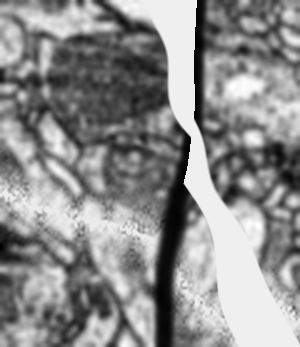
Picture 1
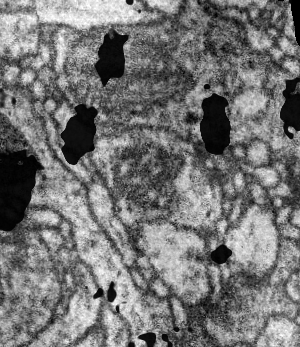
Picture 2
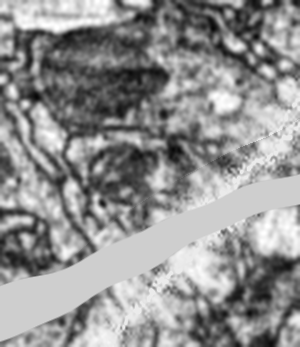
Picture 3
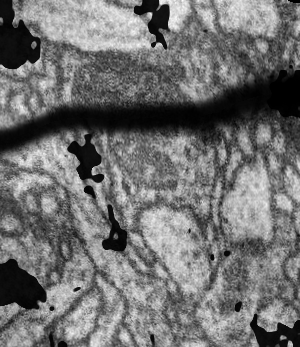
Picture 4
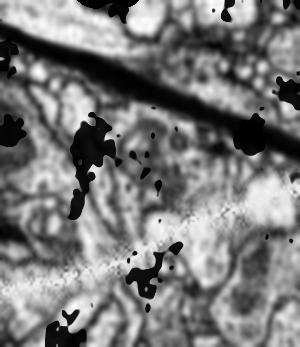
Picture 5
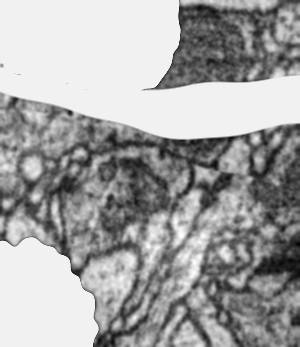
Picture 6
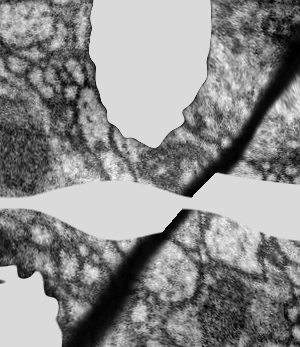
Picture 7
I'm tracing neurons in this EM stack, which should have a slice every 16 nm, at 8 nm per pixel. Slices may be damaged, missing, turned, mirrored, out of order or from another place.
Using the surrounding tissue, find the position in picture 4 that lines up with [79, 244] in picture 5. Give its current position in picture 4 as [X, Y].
[76, 227]

